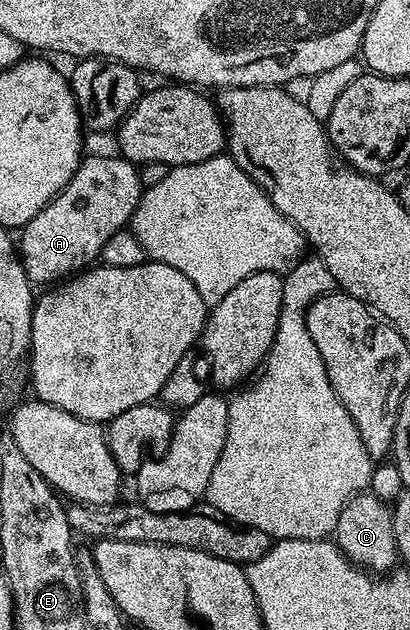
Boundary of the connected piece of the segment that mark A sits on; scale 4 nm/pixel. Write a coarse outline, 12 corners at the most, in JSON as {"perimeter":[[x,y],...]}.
{"perimeter":[[81,158],[19,232],[33,285],[91,268],[131,224],[137,164]]}

